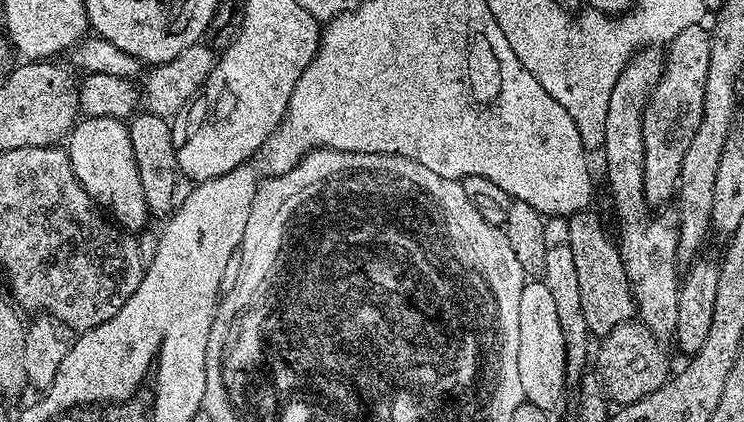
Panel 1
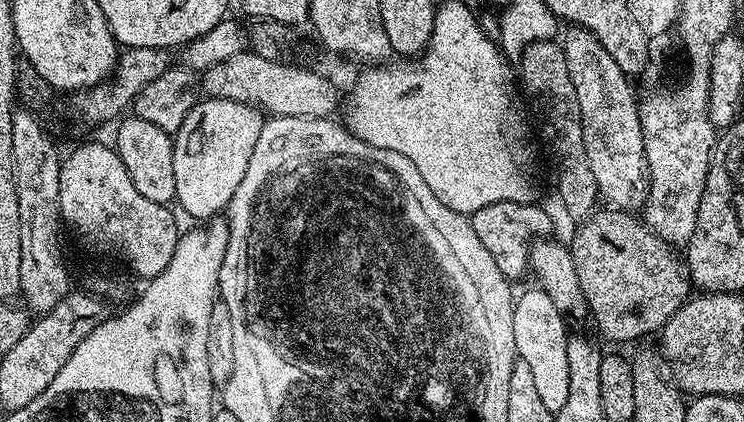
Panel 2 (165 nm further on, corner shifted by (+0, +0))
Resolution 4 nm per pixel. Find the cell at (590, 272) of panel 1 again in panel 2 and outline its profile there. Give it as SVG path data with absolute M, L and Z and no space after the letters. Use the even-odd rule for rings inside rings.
M593 211L587 220L579 225L576 237L570 240L574 271L582 285L582 294L588 303L588 316L596 323L596 328L608 340L624 344L627 340L640 340L643 336L659 333L670 322L672 315L684 307L689 299L688 291L694 285L688 273L688 265L676 257L677 249L654 234L648 225L636 220L631 211Z

